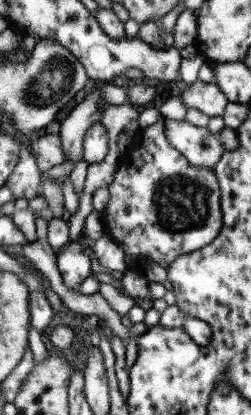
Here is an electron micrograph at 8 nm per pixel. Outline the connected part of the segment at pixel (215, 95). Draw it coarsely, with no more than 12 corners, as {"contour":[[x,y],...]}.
{"contour":[[198,81],[181,92],[183,104],[223,116],[228,97],[216,82]]}

